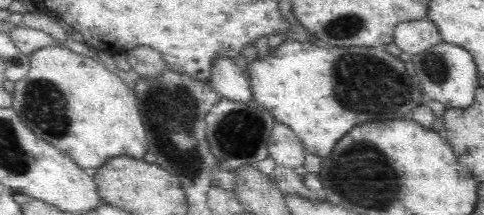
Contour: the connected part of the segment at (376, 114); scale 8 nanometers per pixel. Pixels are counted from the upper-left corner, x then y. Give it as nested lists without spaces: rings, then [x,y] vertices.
[[[288,39],[274,50],[269,49],[266,58],[258,57],[246,66],[249,86],[254,102],[269,112],[276,123],[292,130],[304,144],[304,148],[317,156],[327,156],[335,142],[345,136],[355,124],[371,120],[412,118],[412,108],[424,103],[419,93],[419,82],[408,75],[405,64],[391,56],[384,48],[321,48],[315,44]]]

